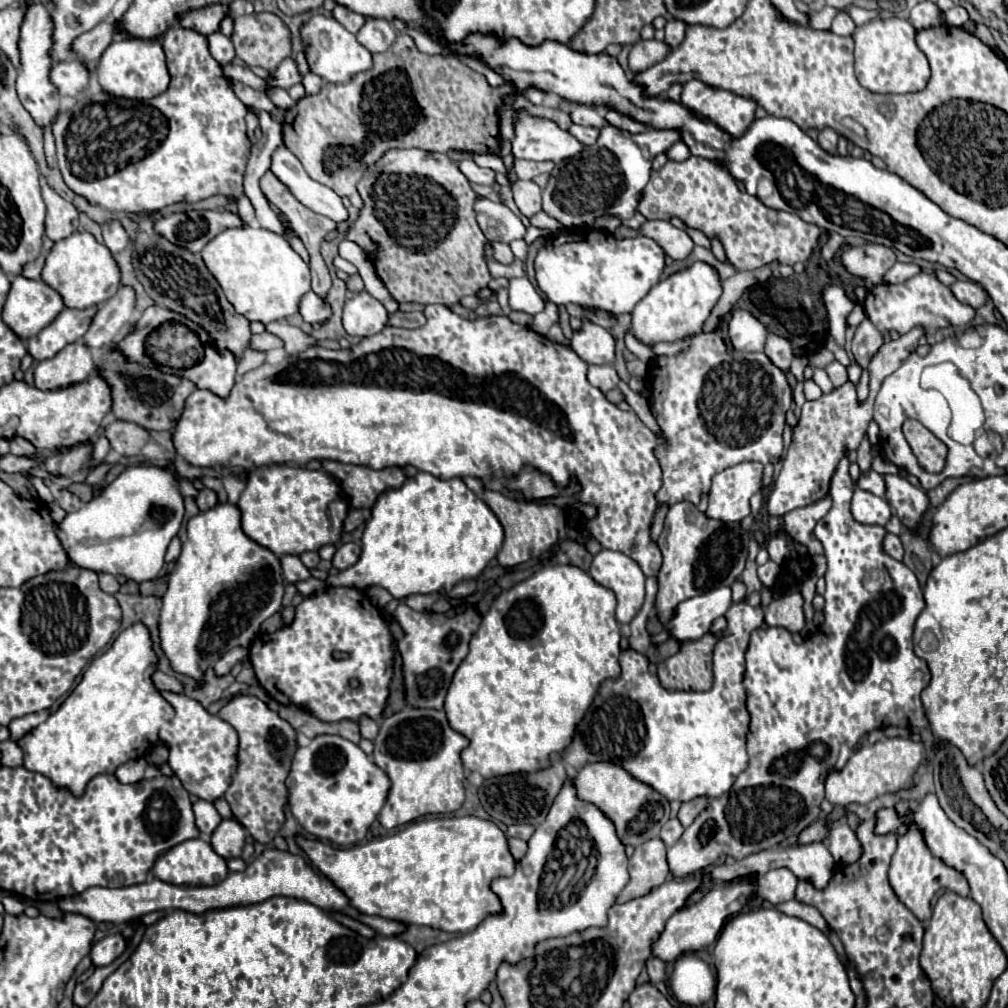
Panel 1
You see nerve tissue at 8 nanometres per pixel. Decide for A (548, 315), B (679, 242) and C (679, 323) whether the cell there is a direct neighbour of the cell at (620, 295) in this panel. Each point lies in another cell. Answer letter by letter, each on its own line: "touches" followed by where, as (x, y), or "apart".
A: touches (552, 302)
B: touches (654, 242)
C: touches (645, 294)

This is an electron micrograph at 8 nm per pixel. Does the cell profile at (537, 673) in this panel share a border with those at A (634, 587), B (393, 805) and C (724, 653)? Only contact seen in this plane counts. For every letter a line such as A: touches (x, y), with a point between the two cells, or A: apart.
A: touches (612, 592)
B: touches (460, 734)
C: touches (593, 698)

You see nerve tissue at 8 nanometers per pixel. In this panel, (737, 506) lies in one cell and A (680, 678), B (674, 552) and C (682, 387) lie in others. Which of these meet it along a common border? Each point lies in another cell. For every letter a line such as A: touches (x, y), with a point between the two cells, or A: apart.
A: apart
B: touches (719, 520)
C: touches (731, 466)

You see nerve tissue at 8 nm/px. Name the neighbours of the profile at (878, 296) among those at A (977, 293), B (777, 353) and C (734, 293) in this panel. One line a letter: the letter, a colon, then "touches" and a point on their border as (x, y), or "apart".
A: touches (959, 300)
B: apart
C: apart

